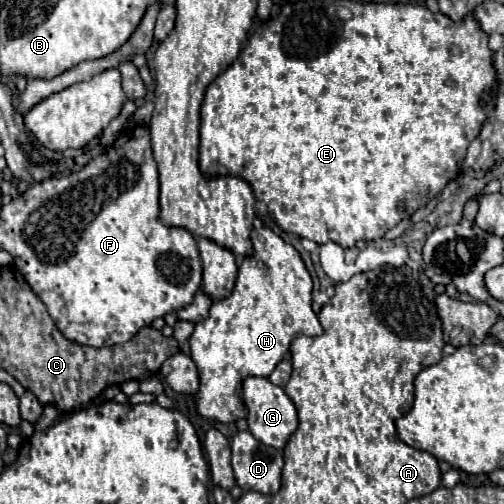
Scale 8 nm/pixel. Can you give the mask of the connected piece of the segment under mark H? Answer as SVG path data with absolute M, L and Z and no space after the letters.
M256 226L252 230L254 256L244 258L238 268L238 278L232 294L222 302L214 302L210 316L204 322L198 322L190 336L192 360L198 366L200 388L194 394L196 412L220 424L230 424L240 418L246 418L246 408L242 402L242 382L248 376L270 376L272 370L288 354L288 346L298 336L320 336L322 326L312 312L312 278L298 254L298 250L286 244L266 226Z

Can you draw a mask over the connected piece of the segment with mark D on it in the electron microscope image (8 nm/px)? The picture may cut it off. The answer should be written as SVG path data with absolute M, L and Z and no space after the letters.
M238 432L230 448L234 478L244 492L256 490L266 496L278 492L284 466L282 450L258 442L250 432Z

